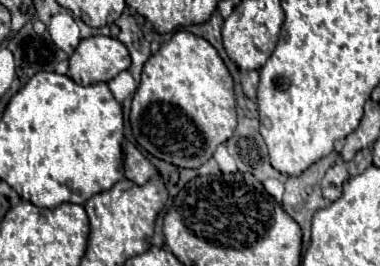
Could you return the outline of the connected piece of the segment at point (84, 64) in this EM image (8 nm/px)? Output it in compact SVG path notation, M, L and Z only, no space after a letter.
M113 37L81 39L75 53L69 57L69 77L79 85L111 81L117 73L129 69L131 57L127 47Z

